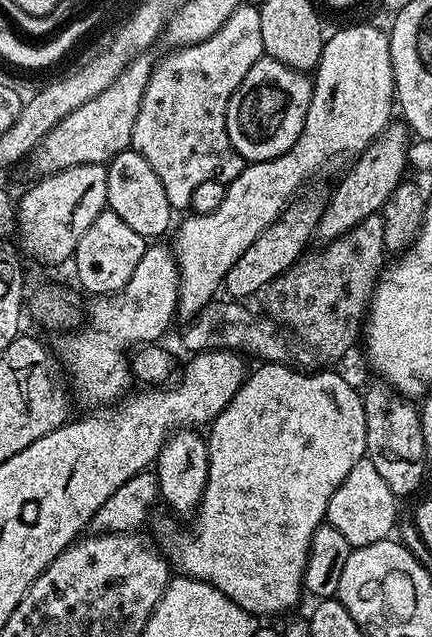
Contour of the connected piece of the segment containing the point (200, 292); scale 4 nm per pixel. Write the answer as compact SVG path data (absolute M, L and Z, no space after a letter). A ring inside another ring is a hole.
M352 24L349 28L340 28L333 36L329 35L324 41L324 49L320 55L320 61L316 64L314 69L314 83L312 85L312 97L310 98L310 110L306 110L306 122L302 126L302 134L298 134L298 142L294 142L294 146L290 146L290 150L286 150L286 154L278 154L278 158L270 158L269 160L258 160L249 163L243 170L242 174L238 174L238 178L227 181L226 184L226 198L222 198L222 206L218 206L218 210L214 210L214 214L202 214L197 216L195 214L189 215L189 220L184 220L175 229L176 237L170 241L172 255L176 258L176 268L180 271L180 285L178 286L178 298L176 299L177 313L184 318L193 318L200 314L204 307L212 300L217 299L218 293L221 291L222 285L230 266L234 266L234 262L238 262L238 258L242 258L242 254L246 254L246 250L254 242L254 238L258 238L258 234L262 234L262 230L274 223L277 218L284 212L297 195L295 193L303 186L307 180L312 180L320 171L323 170L327 164L335 162L339 156L348 156L347 158L355 158L360 153L365 152L366 149L376 141L380 135L383 134L385 128L388 127L390 121L394 116L394 101L396 99L396 83L394 82L394 70L392 69L392 59L390 58L390 46L388 45L389 33L384 32L380 28L375 28L372 24Z

